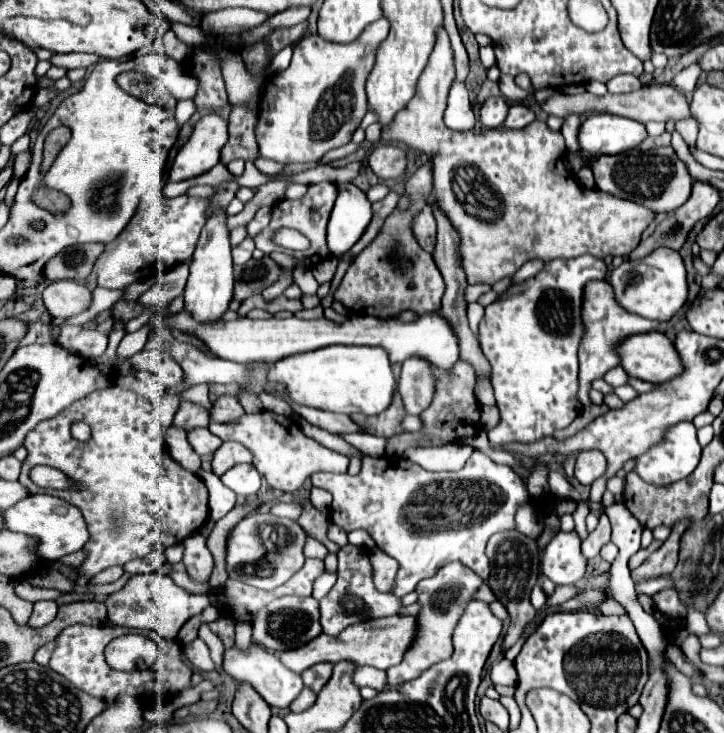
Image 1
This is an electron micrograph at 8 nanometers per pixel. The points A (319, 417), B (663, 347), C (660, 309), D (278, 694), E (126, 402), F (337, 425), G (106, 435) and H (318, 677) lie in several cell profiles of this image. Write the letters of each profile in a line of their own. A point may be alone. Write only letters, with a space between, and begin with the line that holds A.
A F
B
C
D
E G
H

